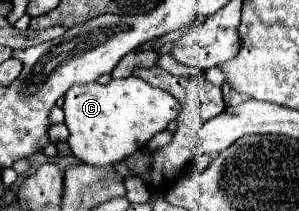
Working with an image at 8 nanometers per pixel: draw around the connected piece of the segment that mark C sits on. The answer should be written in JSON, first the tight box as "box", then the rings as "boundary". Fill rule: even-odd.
{"box":[62,77,180,167],"boundary":[[[126,77],[112,79],[108,85],[76,85],[68,89],[62,109],[66,113],[64,123],[70,129],[68,145],[74,157],[88,165],[104,167],[114,165],[116,161],[122,161],[142,149],[156,133],[164,131],[166,125],[176,119],[180,105],[170,93],[156,89],[138,77]]]}

